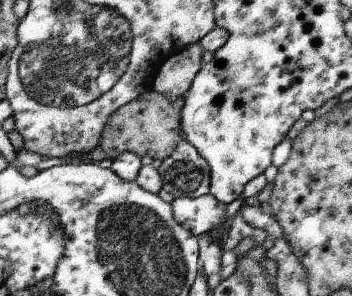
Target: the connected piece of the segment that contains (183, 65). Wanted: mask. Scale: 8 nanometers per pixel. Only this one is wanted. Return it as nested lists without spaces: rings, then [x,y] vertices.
[[[199,41],[171,54],[156,71],[150,90],[161,94],[170,102],[180,98],[190,88],[195,74],[200,70],[202,54]]]

